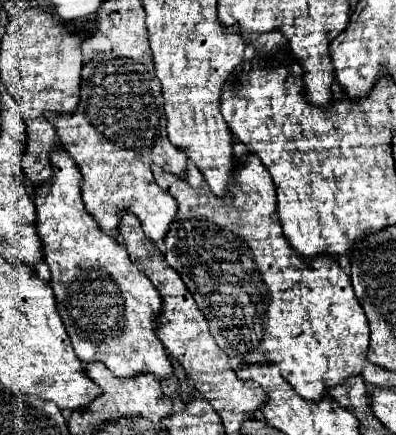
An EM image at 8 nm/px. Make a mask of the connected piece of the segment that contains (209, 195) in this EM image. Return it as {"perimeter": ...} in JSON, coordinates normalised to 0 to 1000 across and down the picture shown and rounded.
{"perimeter":[[[626,356],[616,370],[596,370],[586,411],[571,430],[571,448],[551,453],[530,439],[525,421],[510,421],[505,430],[480,430],[470,411],[434,402],[424,393],[409,393],[409,384],[389,384],[389,411],[394,421],[419,434],[449,467],[449,485],[444,499],[414,545],[414,563],[419,563],[419,600],[434,618],[449,623],[449,632],[460,637],[460,646],[470,651],[470,660],[480,664],[485,683],[495,687],[505,715],[515,720],[515,729],[530,743],[530,766],[545,779],[551,798],[576,811],[576,821],[591,830],[591,839],[601,834],[697,834],[712,853],[712,867],[742,890],[742,899],[778,917],[778,922],[803,922],[823,908],[823,890],[838,885],[859,885],[869,880],[879,867],[889,862],[914,862],[919,844],[929,839],[924,830],[924,807],[929,807],[929,784],[934,784],[934,756],[929,756],[929,733],[914,715],[914,701],[904,697],[889,651],[884,651],[884,632],[854,609],[848,595],[793,595],[793,605],[763,605],[763,595],[753,595],[753,586],[742,586],[742,577],[732,577],[732,559],[722,559],[722,549],[712,549],[712,517],[702,513],[702,494],[692,485],[697,476],[697,430],[687,421],[687,407],[677,402],[672,384],[657,375],[657,366],[646,356]]]}

